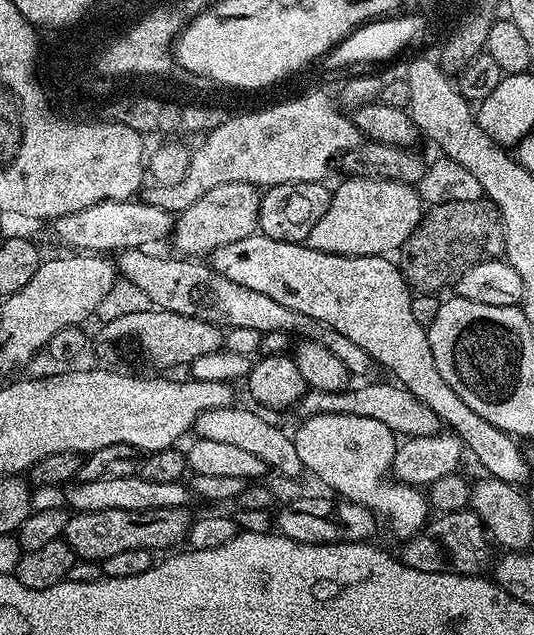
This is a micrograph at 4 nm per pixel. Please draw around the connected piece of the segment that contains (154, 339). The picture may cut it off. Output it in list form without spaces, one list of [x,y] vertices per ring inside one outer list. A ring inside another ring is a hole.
[[[153,307],[144,314],[124,314],[121,318],[112,318],[101,327],[98,337],[93,337],[92,352],[94,350],[102,362],[106,362],[113,354],[117,344],[126,344],[129,340],[135,340],[146,351],[148,359],[155,360],[166,368],[174,368],[177,364],[189,366],[194,359],[221,349],[224,344],[224,332],[219,325],[201,321],[188,314],[170,313],[158,307]]]

